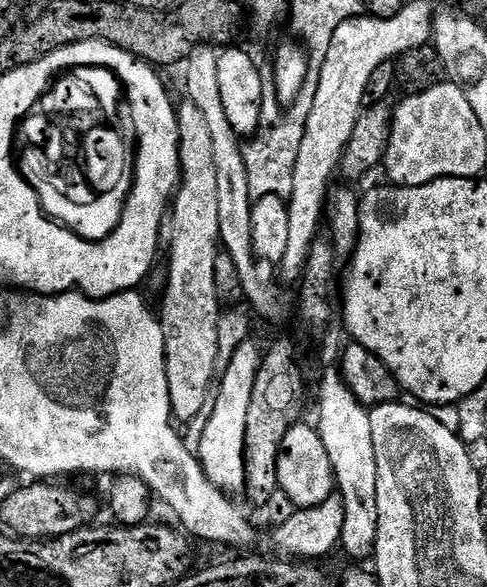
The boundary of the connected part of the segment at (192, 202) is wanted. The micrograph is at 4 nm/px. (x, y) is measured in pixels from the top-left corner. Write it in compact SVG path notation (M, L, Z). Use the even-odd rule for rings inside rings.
M186 99L182 103L176 109L180 184L170 207L170 269L160 318L173 418L187 423L205 412L210 399L218 371L218 323L222 316L222 306L217 299L214 282L215 260L220 252L218 175L214 164L214 145L202 111L193 101Z

